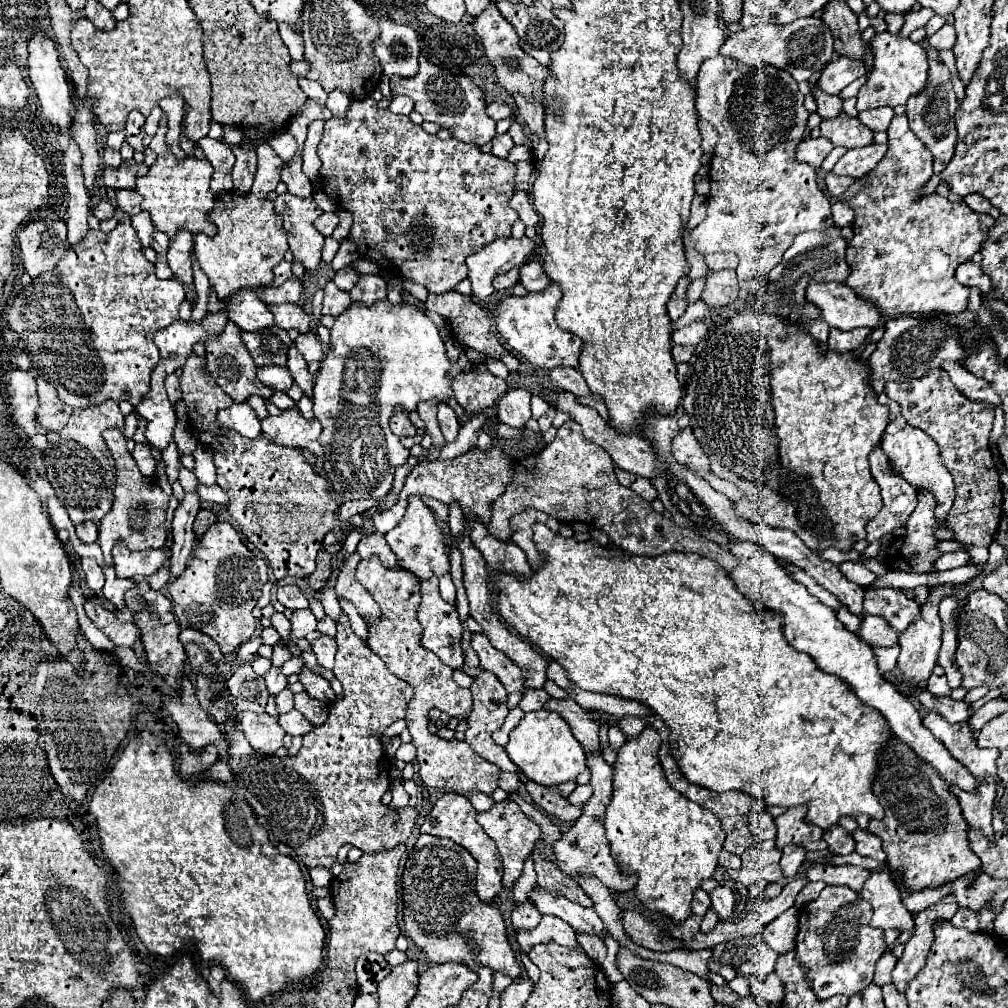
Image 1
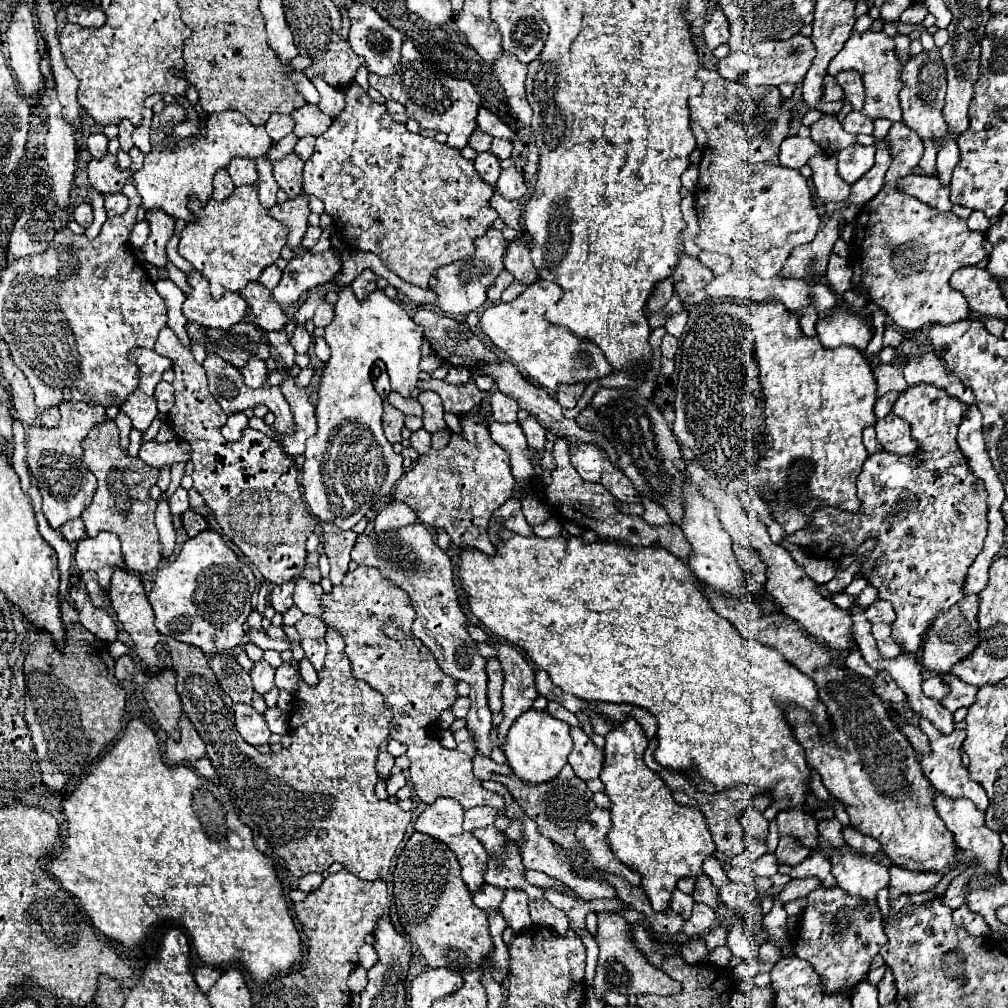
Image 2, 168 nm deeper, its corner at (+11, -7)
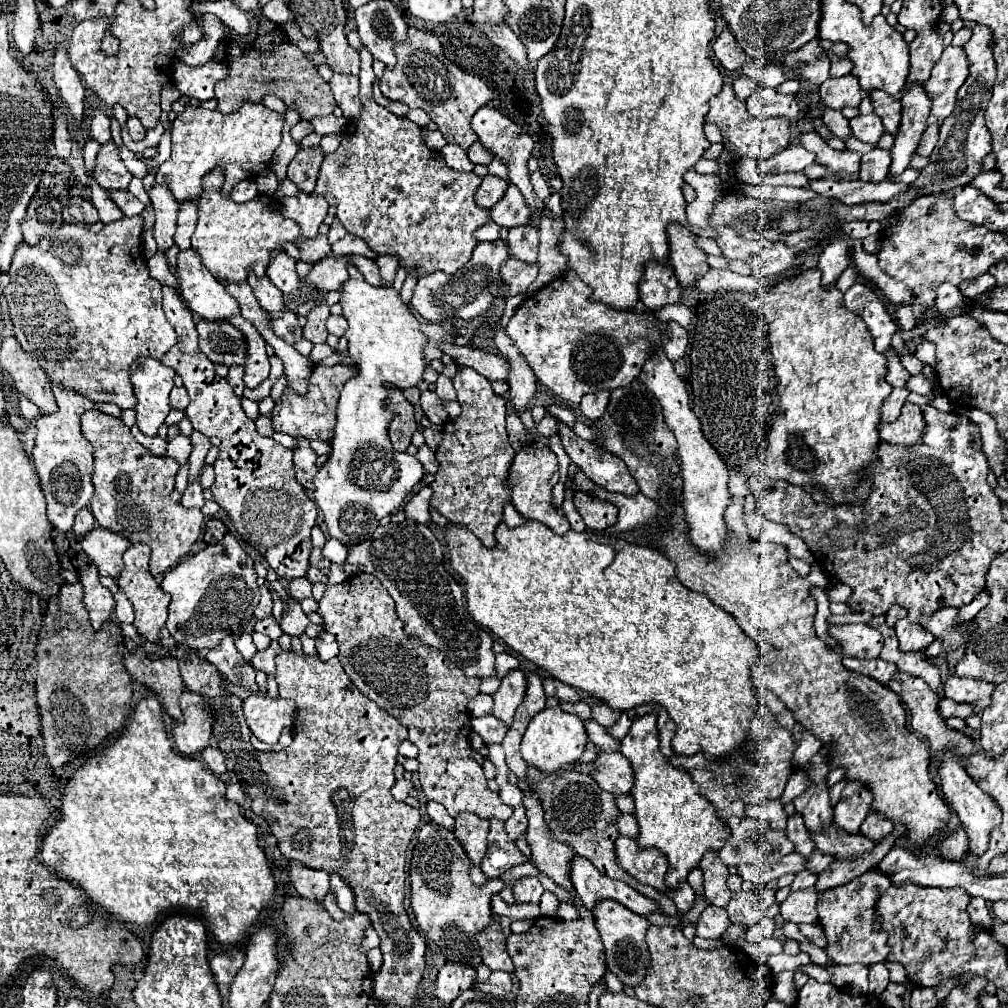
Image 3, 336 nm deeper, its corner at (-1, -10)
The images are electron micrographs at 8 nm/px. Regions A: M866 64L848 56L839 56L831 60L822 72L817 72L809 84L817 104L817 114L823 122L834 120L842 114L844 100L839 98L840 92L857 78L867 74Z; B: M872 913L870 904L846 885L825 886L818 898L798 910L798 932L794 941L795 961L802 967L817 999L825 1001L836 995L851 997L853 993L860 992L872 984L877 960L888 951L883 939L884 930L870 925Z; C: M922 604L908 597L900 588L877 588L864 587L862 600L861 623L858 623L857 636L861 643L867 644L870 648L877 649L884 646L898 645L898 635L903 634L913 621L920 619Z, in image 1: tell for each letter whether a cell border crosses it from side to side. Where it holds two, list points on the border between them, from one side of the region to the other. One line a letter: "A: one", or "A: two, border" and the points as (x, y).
A: two, border (820, 73), (816, 79), (817, 88), (820, 91), (837, 95)
B: one
C: two, border (864, 615), (873, 614), (879, 616), (898, 634)

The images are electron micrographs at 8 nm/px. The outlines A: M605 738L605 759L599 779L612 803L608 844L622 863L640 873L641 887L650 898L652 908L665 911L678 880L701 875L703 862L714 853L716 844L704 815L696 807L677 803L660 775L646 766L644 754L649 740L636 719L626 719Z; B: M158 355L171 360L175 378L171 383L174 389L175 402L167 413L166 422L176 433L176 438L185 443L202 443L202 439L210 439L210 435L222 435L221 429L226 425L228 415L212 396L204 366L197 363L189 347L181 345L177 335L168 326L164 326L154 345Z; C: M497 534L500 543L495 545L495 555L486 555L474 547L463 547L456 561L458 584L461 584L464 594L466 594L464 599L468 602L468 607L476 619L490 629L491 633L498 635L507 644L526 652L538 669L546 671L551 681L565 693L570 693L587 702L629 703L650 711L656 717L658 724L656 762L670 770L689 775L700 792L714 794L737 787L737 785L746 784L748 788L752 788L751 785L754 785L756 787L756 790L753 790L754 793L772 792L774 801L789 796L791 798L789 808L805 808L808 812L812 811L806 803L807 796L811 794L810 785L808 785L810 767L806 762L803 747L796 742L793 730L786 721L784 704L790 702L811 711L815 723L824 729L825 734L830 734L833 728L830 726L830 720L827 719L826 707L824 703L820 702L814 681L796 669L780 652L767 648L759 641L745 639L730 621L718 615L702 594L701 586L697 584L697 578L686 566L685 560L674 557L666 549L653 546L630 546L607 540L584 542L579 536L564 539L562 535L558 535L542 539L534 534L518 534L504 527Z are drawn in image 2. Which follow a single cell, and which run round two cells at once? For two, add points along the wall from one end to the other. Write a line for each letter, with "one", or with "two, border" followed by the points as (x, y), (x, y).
A: one
B: one
C: one

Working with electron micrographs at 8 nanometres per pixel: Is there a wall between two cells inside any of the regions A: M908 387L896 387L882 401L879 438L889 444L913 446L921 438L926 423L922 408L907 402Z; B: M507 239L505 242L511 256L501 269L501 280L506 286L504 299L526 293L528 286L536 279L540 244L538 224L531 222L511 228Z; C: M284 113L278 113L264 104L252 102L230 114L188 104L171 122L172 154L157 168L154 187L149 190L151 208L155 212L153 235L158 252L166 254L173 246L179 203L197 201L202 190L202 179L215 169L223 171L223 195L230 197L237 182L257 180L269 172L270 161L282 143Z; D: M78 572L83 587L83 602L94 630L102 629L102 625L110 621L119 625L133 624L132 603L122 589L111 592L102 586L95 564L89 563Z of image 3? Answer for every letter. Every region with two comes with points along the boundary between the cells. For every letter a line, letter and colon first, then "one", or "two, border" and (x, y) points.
A: two, border (906, 402), (901, 406), (898, 417), (892, 423), (881, 422)
B: two, border (511, 256), (517, 257), (522, 261), (536, 263)
C: two, border (155, 184), (163, 184), (173, 199), (179, 202)
D: two, border (112, 592), (114, 603), (110, 613), (111, 620)

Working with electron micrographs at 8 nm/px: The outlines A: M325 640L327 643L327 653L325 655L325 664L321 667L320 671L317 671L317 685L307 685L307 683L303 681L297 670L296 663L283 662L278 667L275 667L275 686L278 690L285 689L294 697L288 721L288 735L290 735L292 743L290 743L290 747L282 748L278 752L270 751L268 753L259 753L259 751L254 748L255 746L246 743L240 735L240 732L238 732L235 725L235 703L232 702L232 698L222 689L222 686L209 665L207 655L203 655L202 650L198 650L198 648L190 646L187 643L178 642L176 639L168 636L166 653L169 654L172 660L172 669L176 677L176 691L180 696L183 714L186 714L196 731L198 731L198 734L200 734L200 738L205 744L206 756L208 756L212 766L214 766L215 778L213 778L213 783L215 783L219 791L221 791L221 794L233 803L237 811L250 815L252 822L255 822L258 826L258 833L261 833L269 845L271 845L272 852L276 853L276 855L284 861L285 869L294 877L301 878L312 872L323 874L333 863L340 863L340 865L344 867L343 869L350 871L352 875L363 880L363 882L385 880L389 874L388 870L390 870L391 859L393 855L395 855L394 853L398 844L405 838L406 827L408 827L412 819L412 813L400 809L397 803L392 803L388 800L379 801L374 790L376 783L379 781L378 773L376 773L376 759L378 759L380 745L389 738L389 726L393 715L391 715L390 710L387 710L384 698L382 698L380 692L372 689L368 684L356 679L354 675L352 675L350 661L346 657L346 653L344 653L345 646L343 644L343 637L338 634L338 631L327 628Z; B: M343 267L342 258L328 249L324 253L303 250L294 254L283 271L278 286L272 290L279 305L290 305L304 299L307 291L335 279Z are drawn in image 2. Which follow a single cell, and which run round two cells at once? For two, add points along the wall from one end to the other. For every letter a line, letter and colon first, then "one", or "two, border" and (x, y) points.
A: one
B: one

